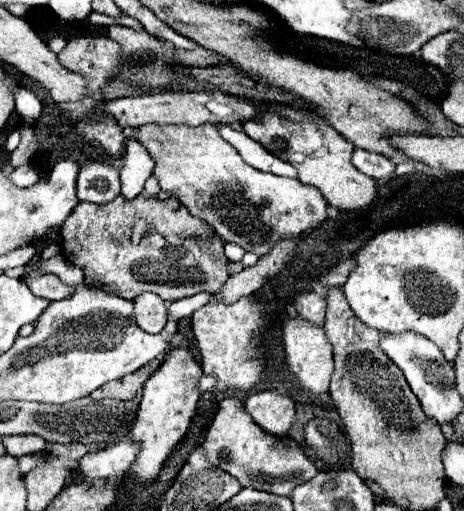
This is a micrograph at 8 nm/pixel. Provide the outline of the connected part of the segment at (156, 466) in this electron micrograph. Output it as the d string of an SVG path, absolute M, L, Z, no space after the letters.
M176 347L168 353L160 369L152 373L152 377L146 381L140 409L130 431L132 439L140 445L140 451L128 473L134 485L150 485L160 475L168 455L174 451L178 441L186 435L190 421L196 413L196 403L200 399L200 391L198 391L200 377L202 377L202 369L194 361L190 351L184 347Z

